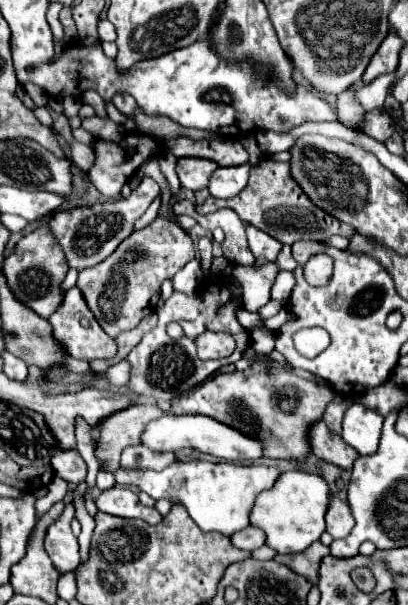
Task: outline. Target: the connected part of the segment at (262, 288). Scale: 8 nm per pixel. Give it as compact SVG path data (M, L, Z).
M268 263L264 269L252 269L234 265L232 273L244 287L244 307L248 311L258 311L270 301L270 287L280 269L274 263Z

